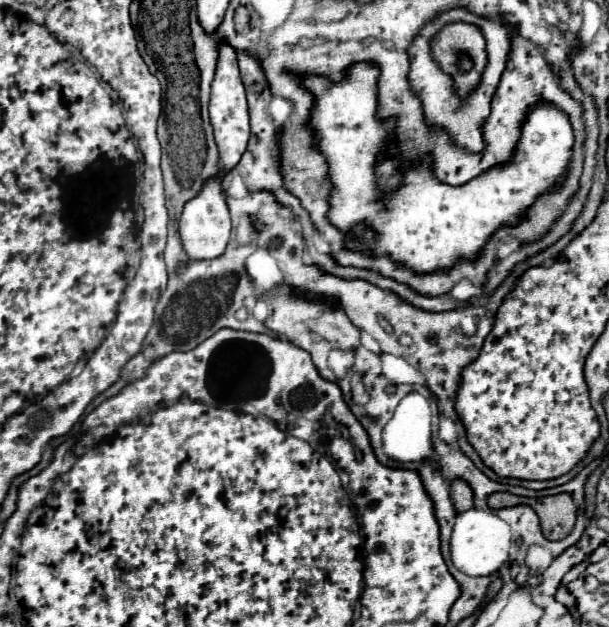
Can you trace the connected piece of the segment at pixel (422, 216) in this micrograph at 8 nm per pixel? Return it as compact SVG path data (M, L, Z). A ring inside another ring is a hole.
M359 63L351 69L351 77L343 83L331 85L323 77L307 77L305 85L315 93L315 109L313 109L313 119L311 125L319 137L319 149L327 157L329 163L329 177L333 183L333 193L331 193L331 209L329 209L329 221L339 227L341 231L351 229L359 221L367 221L373 225L377 233L377 249L375 253L387 253L395 261L405 263L407 267L415 269L417 273L429 273L437 269L447 269L451 267L459 257L469 257L473 259L479 249L485 245L489 235L501 227L501 225L515 225L517 217L543 193L547 191L553 183L561 181L565 175L565 167L571 157L571 145L573 145L573 131L569 125L569 117L547 105L539 103L529 115L527 121L523 123L523 133L521 141L517 145L515 157L509 165L493 167L485 175L473 179L471 183L463 187L449 187L439 183L431 169L427 159L421 167L409 169L405 177L401 179L401 189L387 197L383 203L377 201L375 193L375 175L373 175L373 165L375 165L375 155L381 147L385 147L393 121L377 121L375 119L375 107L377 107L377 77L379 71L377 67L371 67L367 63Z

